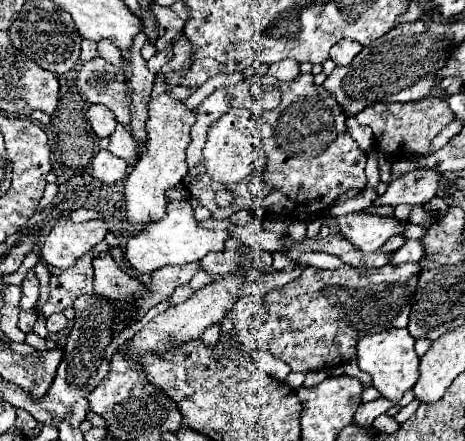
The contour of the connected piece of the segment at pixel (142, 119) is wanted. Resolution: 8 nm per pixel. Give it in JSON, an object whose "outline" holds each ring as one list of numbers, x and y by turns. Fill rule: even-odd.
{"outline":[[140,32,136,36,136,42,130,48,132,58,128,60,128,66,132,70,132,78,128,80,130,88,130,104,132,104,132,136,140,142,146,140,146,120,148,120,148,102,154,88,154,74,148,70,146,60,140,56,140,48,144,46,146,36]]}

